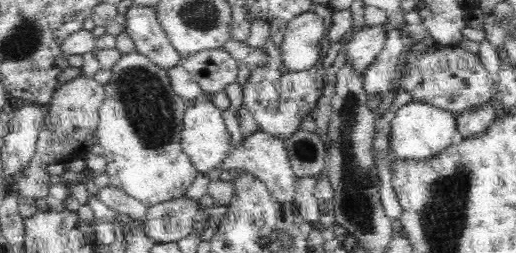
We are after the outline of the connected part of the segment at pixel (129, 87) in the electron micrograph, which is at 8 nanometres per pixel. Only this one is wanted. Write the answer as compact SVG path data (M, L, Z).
M138 52L123 55L110 70L112 76L109 83L104 84L105 96L99 108L97 126L98 143L104 148L103 156L107 163L105 173L108 174L109 181L128 196L141 200L147 207L182 197L194 176L199 173L179 144L186 100L174 94L169 74L155 67L148 57Z

